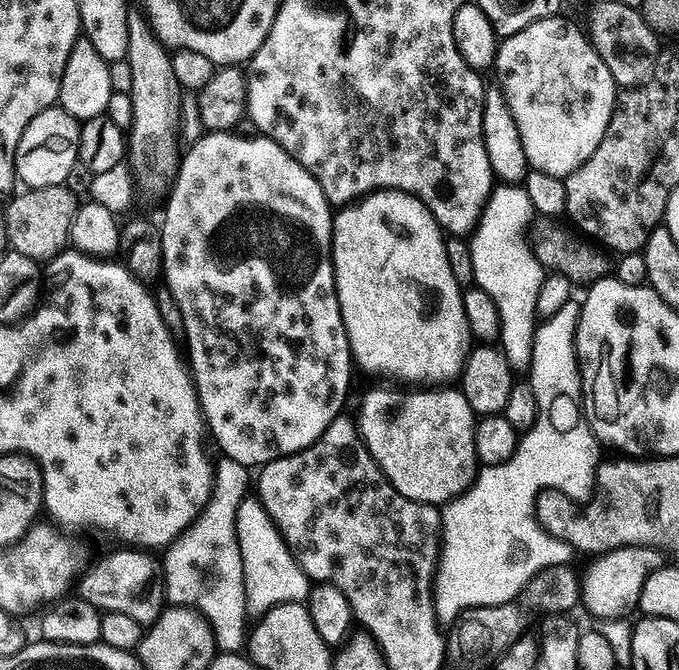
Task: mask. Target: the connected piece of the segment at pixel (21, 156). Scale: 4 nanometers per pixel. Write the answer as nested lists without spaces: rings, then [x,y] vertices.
[[[59,106],[42,110],[26,126],[16,151],[16,179],[25,189],[67,185],[70,170],[80,158],[81,121]]]

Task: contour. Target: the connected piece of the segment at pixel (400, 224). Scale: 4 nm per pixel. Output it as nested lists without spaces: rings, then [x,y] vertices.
[[[388,187],[383,190],[373,190],[363,198],[341,207],[335,213],[332,222],[332,273],[336,279],[338,306],[342,314],[346,338],[357,369],[365,368],[366,371],[373,372],[376,376],[393,376],[396,380],[452,382],[459,377],[460,371],[464,369],[464,359],[470,351],[468,340],[471,341],[473,335],[466,322],[462,285],[454,278],[454,273],[450,270],[450,261],[446,258],[445,239],[445,233],[438,221],[433,218],[432,211],[411,192],[403,192],[399,188]]]

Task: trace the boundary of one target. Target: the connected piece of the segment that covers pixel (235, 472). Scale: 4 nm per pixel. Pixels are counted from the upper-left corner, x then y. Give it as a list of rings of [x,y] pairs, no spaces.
[[[227,458],[214,468],[214,483],[208,500],[188,529],[168,545],[162,556],[164,595],[173,605],[193,606],[212,626],[220,652],[239,653],[246,644],[246,605],[242,599],[240,547],[236,537],[236,511],[250,488],[249,469]]]

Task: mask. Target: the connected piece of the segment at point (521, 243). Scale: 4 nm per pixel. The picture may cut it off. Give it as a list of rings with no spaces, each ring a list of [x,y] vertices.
[[[504,182],[493,187],[480,220],[470,236],[474,258],[472,279],[475,287],[486,290],[486,294],[490,294],[490,298],[494,298],[498,306],[503,354],[513,366],[519,366],[520,363],[523,365],[531,359],[534,343],[532,311],[537,311],[540,285],[546,279],[545,269],[538,262],[526,235],[533,219],[534,209],[528,191],[523,186]]]

